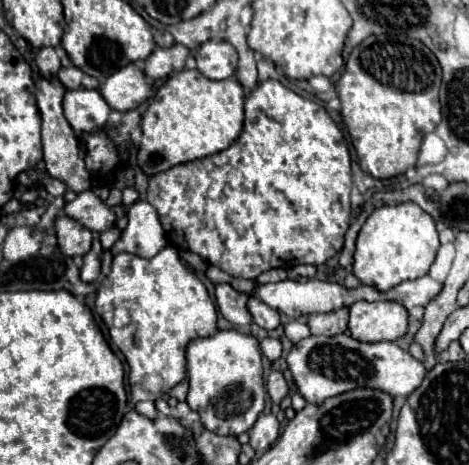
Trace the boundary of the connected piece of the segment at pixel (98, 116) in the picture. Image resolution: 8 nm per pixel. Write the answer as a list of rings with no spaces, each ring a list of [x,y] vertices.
[[[68,90],[64,96],[64,116],[76,132],[92,132],[106,124],[110,106],[98,90]]]

